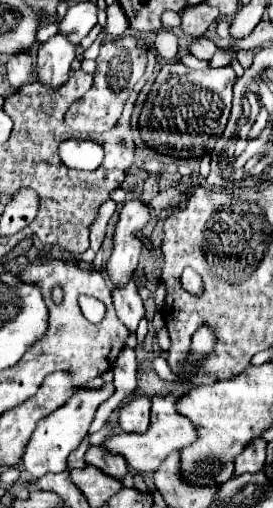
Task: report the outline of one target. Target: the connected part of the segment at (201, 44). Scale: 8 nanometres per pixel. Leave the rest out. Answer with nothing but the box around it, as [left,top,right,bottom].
[187,37,217,59]

